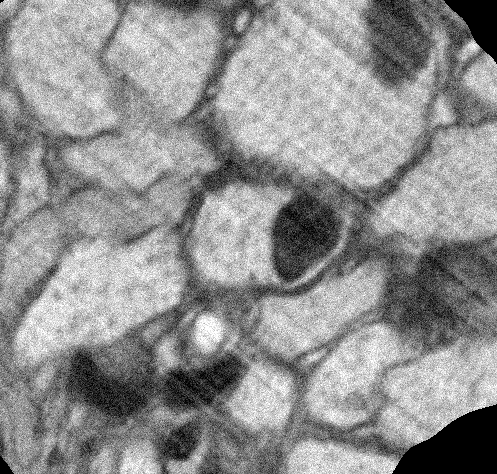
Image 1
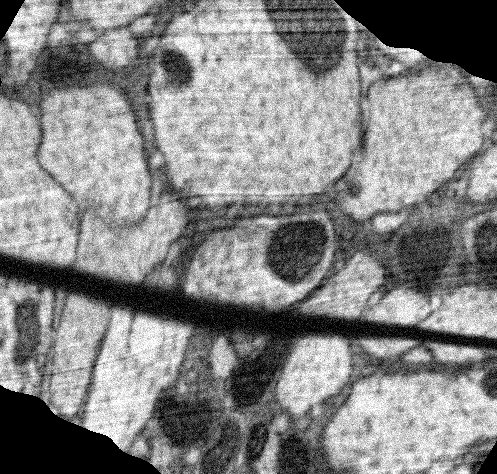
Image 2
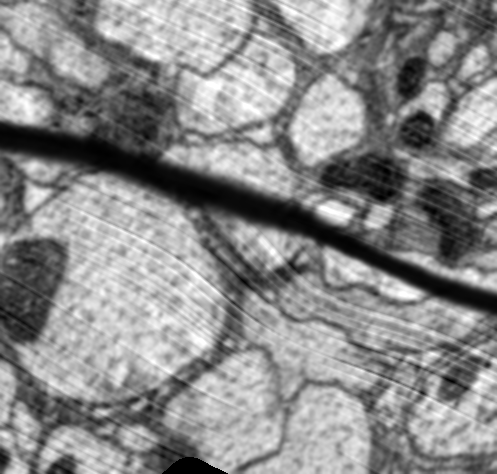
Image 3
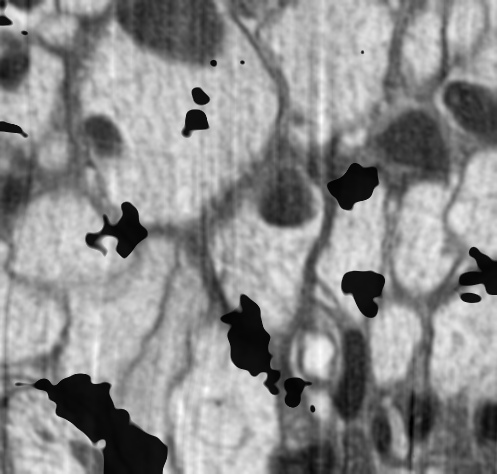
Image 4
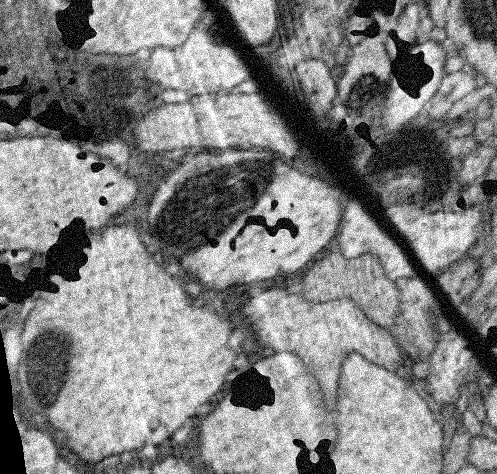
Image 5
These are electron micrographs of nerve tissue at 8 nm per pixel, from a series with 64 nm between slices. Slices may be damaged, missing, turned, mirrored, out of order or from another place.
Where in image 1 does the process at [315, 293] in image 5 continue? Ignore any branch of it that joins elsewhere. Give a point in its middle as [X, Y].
[90, 212]

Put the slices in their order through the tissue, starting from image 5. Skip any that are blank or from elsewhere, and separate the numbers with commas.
5, 1, 3, 2, 4

